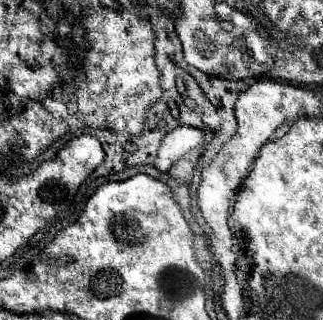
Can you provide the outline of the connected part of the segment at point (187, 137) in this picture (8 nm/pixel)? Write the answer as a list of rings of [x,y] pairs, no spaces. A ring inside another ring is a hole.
[[[178,125],[176,129],[168,131],[160,143],[154,167],[160,171],[168,171],[182,155],[198,147],[202,143],[202,137],[204,137],[204,129],[188,127],[188,125]]]

